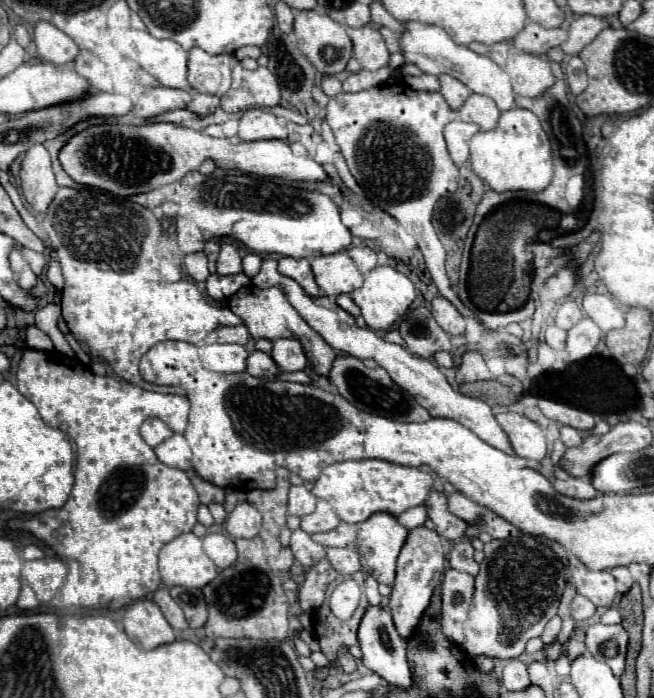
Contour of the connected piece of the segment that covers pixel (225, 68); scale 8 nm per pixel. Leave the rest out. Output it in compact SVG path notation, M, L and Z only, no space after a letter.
M192 48L188 52L188 82L196 92L222 96L230 88L230 74L236 64L234 54L212 56L202 48Z

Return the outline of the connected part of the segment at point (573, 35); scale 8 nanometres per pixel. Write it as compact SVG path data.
M578 16L570 28L568 28L568 38L566 42L560 46L564 50L564 54L580 54L584 46L588 46L600 30L608 28L608 22L602 20L602 18L596 18L596 16Z

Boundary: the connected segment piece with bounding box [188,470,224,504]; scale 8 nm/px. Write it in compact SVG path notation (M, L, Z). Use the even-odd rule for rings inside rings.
M188 470L188 478L192 480L192 484L194 484L194 488L196 488L202 504L210 504L210 502L224 504L224 490L220 486L214 486L214 484L202 480L194 470Z

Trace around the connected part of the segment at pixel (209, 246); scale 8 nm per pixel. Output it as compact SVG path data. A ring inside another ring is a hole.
M208 240L206 246L204 246L204 254L208 258L208 264L210 264L210 272L214 274L216 272L216 258L218 258L218 252L220 252L220 246L216 240Z

